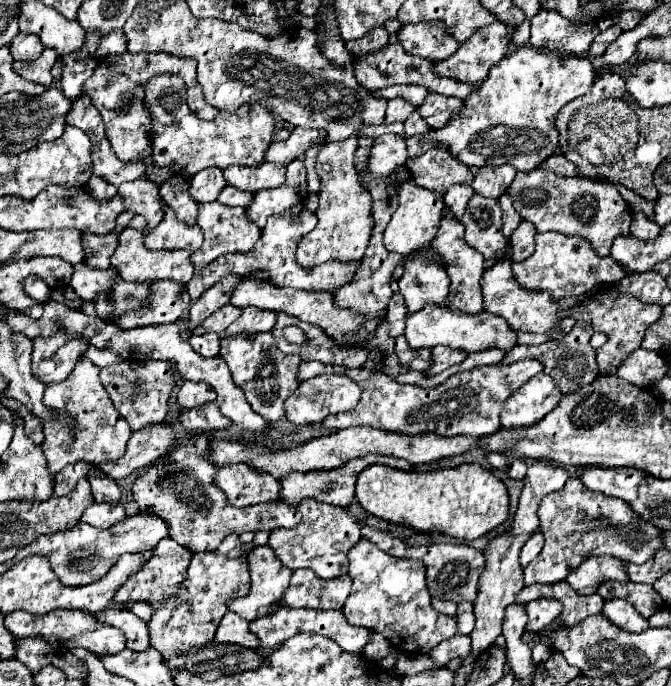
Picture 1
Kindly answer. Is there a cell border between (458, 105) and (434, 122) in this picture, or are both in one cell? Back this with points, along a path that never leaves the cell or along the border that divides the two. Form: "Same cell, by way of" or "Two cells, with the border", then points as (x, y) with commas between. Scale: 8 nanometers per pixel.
Same cell, by way of (446, 113)

